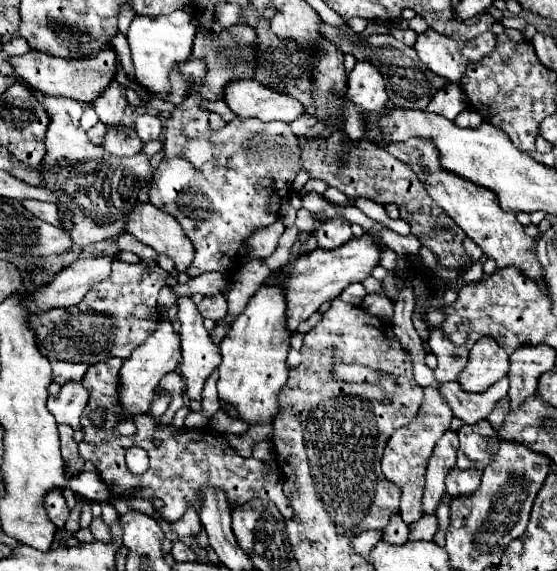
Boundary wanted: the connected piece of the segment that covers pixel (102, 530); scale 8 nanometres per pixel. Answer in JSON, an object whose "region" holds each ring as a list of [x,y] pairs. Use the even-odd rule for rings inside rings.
{"region":[[[98,517],[98,519],[92,519],[90,531],[92,531],[92,535],[94,535],[98,541],[110,541],[110,529],[108,529],[108,525],[106,525],[100,517]]]}

